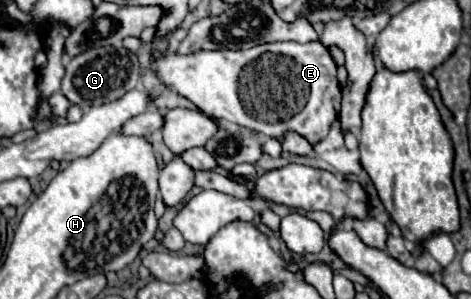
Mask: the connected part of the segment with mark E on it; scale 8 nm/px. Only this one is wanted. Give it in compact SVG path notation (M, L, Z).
M270 42L248 50L212 50L194 54L170 54L154 60L154 70L166 86L172 86L194 102L204 114L212 118L222 118L232 124L256 130L264 136L284 140L286 132L296 132L304 136L310 144L318 144L326 138L332 124L340 116L340 82L336 78L336 64L322 42Z

